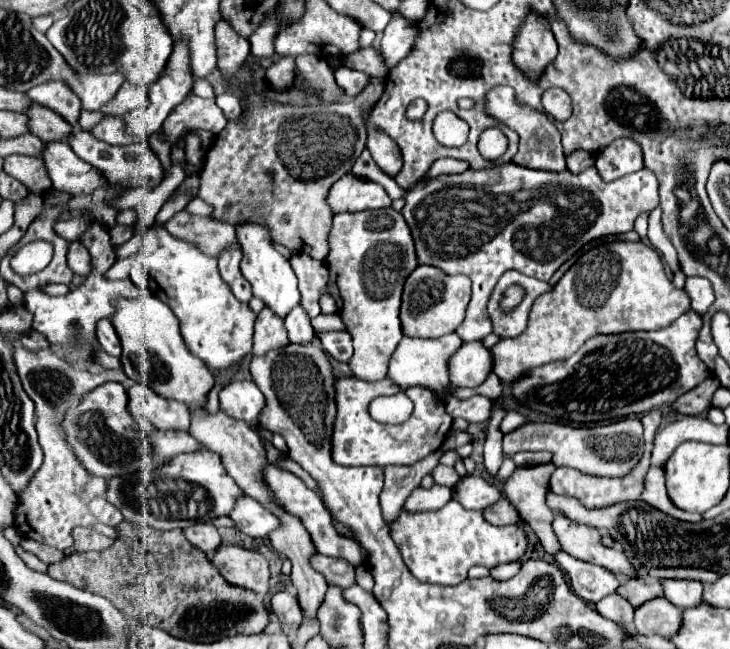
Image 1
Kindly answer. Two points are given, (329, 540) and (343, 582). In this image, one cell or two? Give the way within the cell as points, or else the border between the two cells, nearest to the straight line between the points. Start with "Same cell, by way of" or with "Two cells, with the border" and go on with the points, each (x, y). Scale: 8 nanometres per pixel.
Two cells, with the border (317, 553), (324, 554), (325, 556), (331, 558), (340, 558), (343, 560), (347, 560), (349, 564), (352, 564), (355, 567)

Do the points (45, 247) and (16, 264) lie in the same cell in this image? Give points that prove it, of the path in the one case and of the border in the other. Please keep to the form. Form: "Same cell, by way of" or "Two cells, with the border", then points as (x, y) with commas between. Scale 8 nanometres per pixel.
Same cell, by way of (30, 260)

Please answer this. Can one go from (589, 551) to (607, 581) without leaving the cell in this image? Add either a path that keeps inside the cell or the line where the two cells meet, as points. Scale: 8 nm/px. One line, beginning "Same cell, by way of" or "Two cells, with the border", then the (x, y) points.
Two cells, with the border (561, 551), (565, 551), (567, 554), (583, 562), (606, 568), (608, 571), (613, 572), (621, 582)

